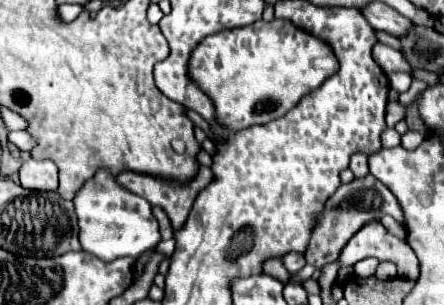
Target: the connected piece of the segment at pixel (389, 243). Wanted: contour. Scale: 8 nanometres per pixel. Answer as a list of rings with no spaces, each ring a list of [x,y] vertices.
[[[376,220],[364,224],[358,234],[350,238],[350,242],[340,254],[340,262],[346,266],[354,266],[358,260],[364,260],[368,256],[394,262],[398,268],[398,276],[410,276],[410,280],[418,276],[418,260],[412,250],[408,250],[408,244],[392,236]]]

